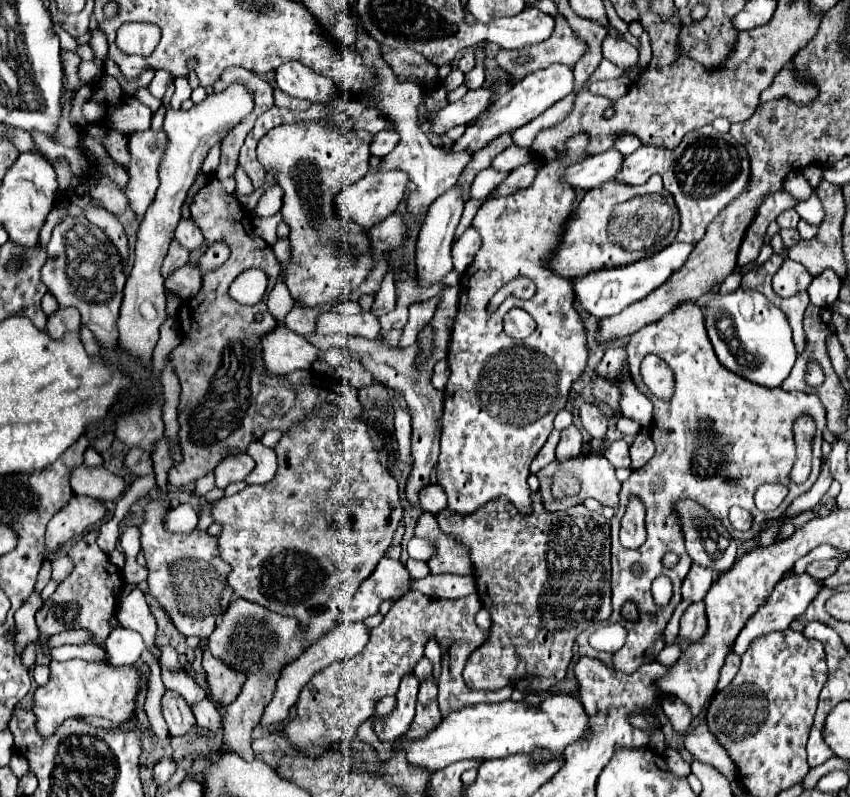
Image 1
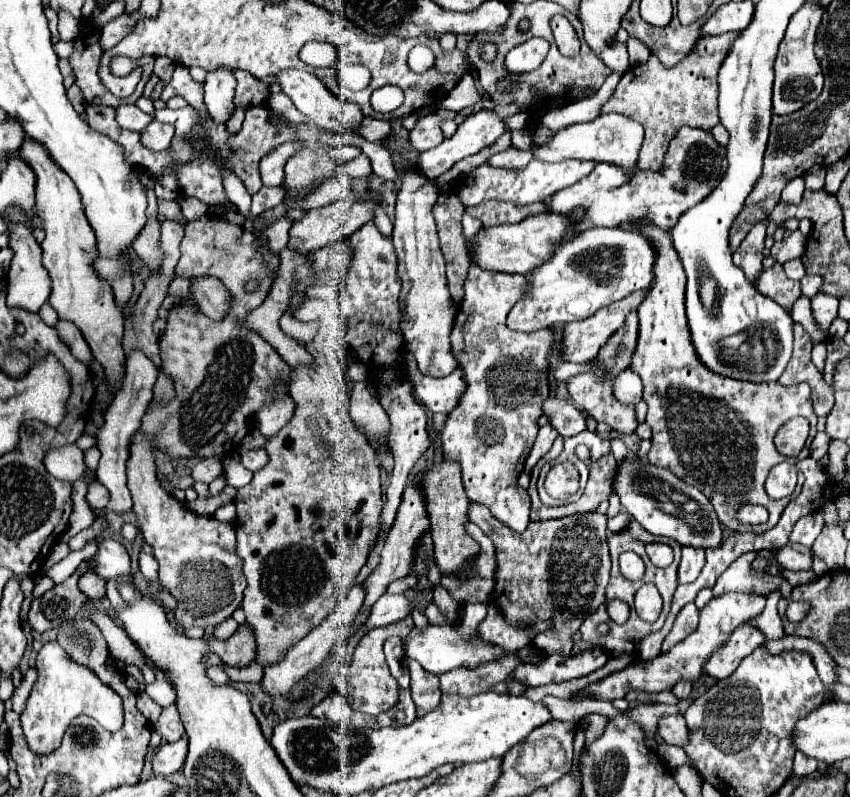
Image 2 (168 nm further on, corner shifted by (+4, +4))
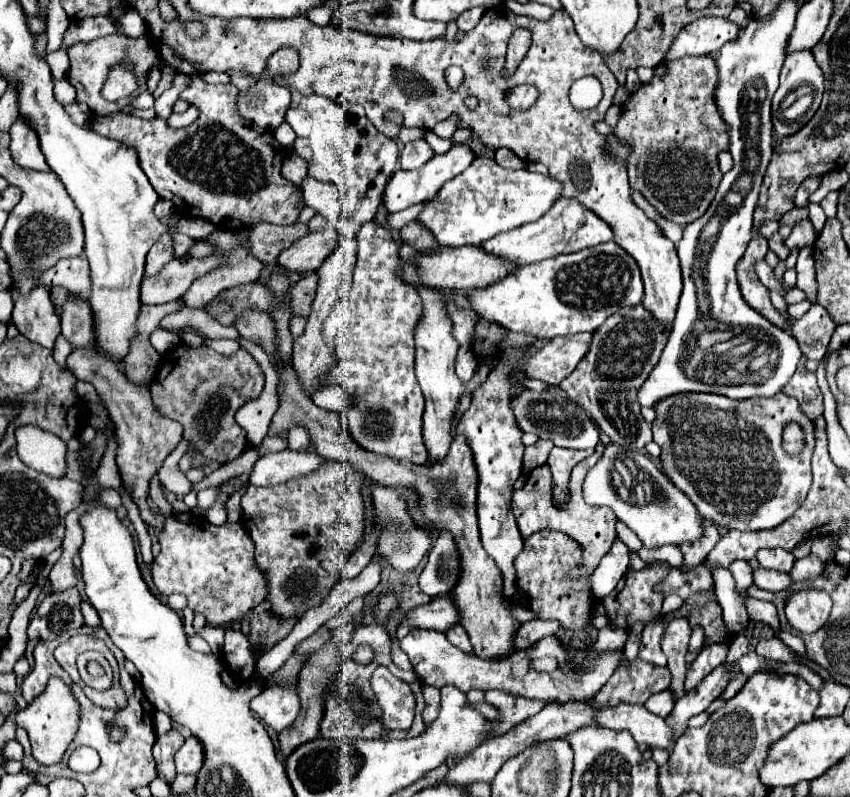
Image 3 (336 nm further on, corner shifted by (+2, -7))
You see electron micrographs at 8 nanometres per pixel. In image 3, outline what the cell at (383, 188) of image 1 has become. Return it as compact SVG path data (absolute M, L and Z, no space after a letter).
M327 227L323 231L309 233L303 239L295 241L289 249L285 249L279 255L277 265L283 267L285 273L317 271L321 263L335 251L335 247L337 247L337 231L333 227Z

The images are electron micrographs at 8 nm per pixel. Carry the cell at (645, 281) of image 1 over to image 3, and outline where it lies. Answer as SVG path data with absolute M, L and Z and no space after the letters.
M609 241L593 249L517 267L503 281L475 289L469 297L473 311L487 321L549 341L557 335L595 331L621 307L639 305L643 301L643 279L637 261L615 241Z

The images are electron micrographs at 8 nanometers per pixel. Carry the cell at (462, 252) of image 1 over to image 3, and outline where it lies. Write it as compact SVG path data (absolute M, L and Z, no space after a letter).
M561 197L539 221L521 225L505 233L497 233L495 237L483 243L483 249L499 257L505 257L517 265L529 265L529 263L537 263L549 257L563 255L563 253L575 253L585 247L595 247L611 239L613 239L613 229L599 215L591 213L587 207L583 207L575 199Z

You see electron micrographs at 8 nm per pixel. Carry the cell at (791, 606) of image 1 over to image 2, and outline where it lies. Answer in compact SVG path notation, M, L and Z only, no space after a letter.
M737 626L731 638L727 638L727 642L723 644L723 650L715 650L715 654L707 658L707 662L703 664L703 676L709 676L717 682L731 676L737 670L739 662L747 654L751 654L761 642L763 634L757 628Z

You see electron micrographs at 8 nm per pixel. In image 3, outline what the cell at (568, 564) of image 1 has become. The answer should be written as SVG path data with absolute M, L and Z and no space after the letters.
M537 531L525 539L525 549L513 563L517 589L529 599L529 609L537 615L537 619L557 619L565 629L573 631L591 625L591 577L569 577L569 571L583 563L583 547L575 539L561 531Z

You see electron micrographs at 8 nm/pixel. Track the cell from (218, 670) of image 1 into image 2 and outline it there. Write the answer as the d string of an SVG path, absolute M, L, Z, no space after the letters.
M247 622L241 624L231 638L227 638L227 640L207 638L207 642L209 642L211 650L217 656L221 656L223 664L227 664L227 666L243 668L243 666L249 666L257 656L255 634L253 634L253 628Z

